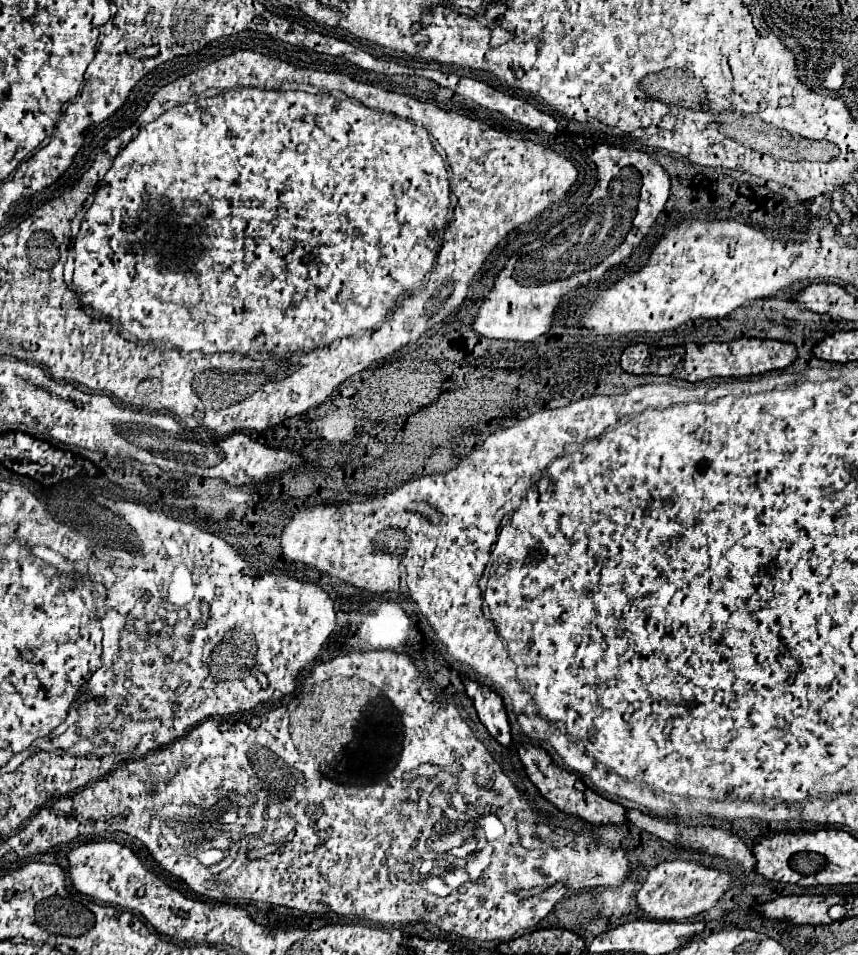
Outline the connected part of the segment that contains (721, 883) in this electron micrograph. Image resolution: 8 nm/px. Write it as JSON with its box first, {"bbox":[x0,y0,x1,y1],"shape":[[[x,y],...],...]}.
{"bbox":[637,860,735,920],"shape":[[[685,860],[663,862],[649,872],[643,888],[637,894],[637,904],[653,920],[689,920],[693,914],[685,914],[685,910],[697,910],[697,914],[701,914],[713,908],[733,884],[735,876],[729,872],[719,872],[715,868],[705,868],[697,862]]]}

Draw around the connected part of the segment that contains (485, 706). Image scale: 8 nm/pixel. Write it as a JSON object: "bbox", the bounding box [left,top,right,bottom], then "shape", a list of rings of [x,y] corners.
{"bbox":[463,678,511,746],"shape":[[[465,678],[463,682],[465,682],[465,692],[473,700],[483,726],[489,730],[489,734],[497,742],[501,742],[503,746],[509,746],[511,744],[511,728],[509,728],[509,720],[507,720],[507,712],[505,712],[501,696],[493,688],[481,686],[473,680]]]}

